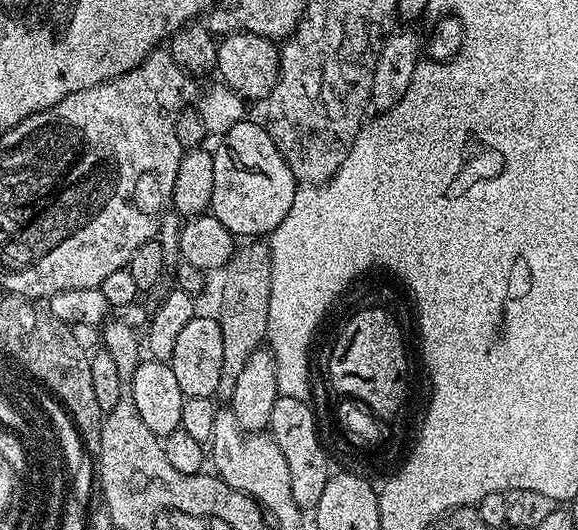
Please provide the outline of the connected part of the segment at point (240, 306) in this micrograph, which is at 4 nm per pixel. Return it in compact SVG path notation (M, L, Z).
M264 242L241 243L222 269L224 285L220 288L218 313L222 330L222 378L218 378L216 387L216 396L221 401L231 401L238 373L246 366L246 358L265 343L270 314L271 273L272 255Z

